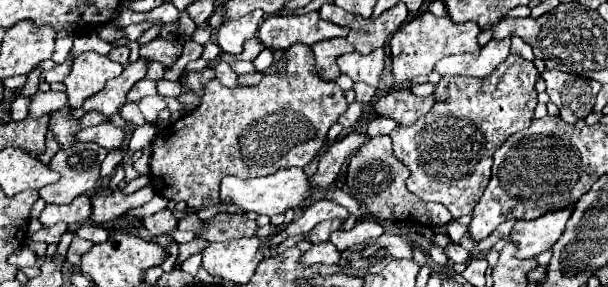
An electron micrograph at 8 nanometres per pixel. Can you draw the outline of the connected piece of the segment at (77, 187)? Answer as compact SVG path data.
M76 143L70 149L60 149L48 163L52 171L60 173L60 179L42 187L40 197L46 203L64 205L88 193L100 179L100 165L106 155L108 151L92 143Z

